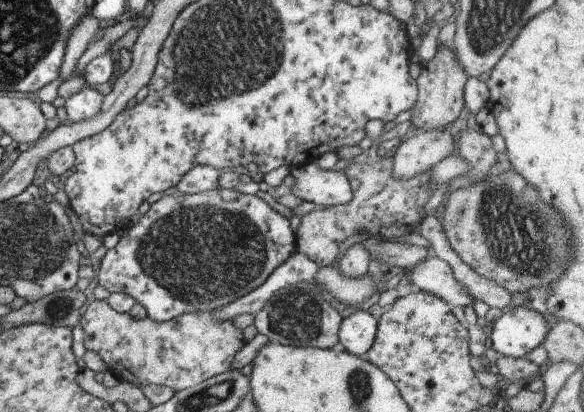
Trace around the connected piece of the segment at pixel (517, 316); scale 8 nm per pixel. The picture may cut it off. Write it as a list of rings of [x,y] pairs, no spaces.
[[[514,306],[493,322],[492,348],[505,357],[523,358],[544,340],[549,323],[542,313],[524,306]]]

